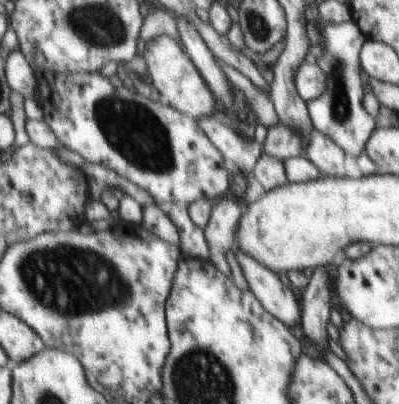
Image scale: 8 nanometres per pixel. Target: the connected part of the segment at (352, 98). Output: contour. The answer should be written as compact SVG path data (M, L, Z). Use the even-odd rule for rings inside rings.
M354 21L328 24L320 33L323 56L315 62L326 73L327 89L317 99L307 103L312 126L333 140L345 154L358 158L364 152L368 139L377 127L376 119L366 112L363 105L365 94L360 78L359 52L366 38Z

